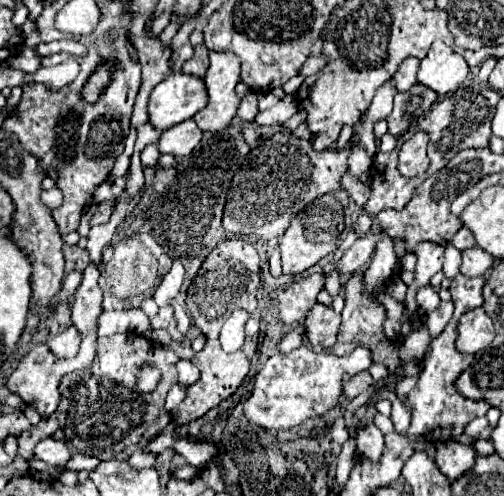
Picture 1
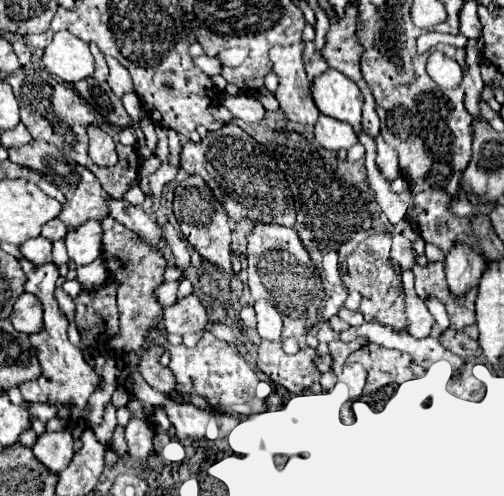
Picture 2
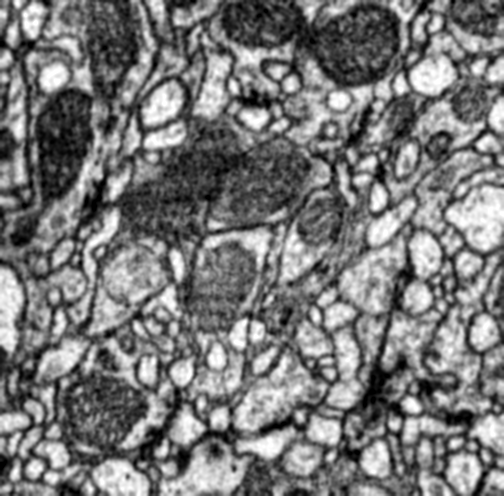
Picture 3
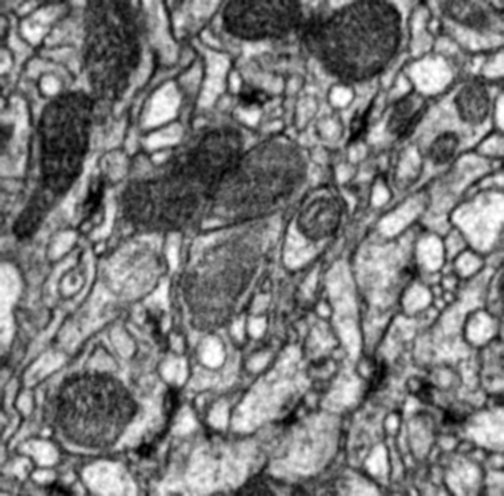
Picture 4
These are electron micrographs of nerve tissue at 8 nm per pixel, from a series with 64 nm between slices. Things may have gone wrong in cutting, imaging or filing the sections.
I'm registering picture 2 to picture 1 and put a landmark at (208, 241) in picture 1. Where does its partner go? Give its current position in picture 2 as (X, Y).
(299, 238)

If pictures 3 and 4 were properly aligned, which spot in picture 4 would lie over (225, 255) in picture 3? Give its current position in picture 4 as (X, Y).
(223, 252)

